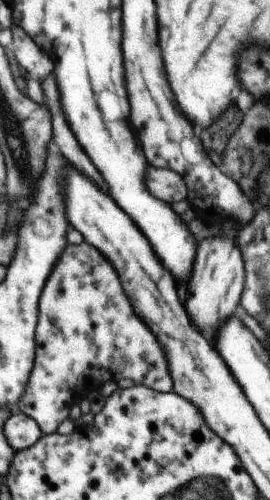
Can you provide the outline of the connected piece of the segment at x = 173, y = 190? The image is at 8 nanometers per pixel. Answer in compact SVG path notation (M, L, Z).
M147 167L145 173L145 181L147 181L147 189L153 197L173 203L173 201L181 201L187 197L187 187L185 181L181 179L181 175L177 175L175 171L169 169L157 169L157 167Z

